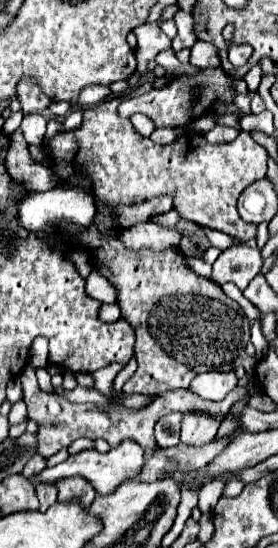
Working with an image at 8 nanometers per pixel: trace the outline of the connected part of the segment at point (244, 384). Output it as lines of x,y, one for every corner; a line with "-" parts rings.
26,366
20,372
20,380
22,380
22,388
24,388
24,402
28,406
28,418
40,424
38,430
38,454
50,458
54,452
58,452
60,448
68,448
74,440
86,436
86,438
104,438
112,448
118,446
124,440
134,440
136,444
140,444
144,448
144,452
152,452
156,448
156,440
154,440
154,424
170,414
170,412
188,412
188,410
210,410
210,412
228,412
236,402
244,400
248,396
248,382
250,382
250,374
244,374
238,380
238,386
222,400
222,402
202,402
202,398
194,398
194,394
190,394
190,390
174,390
170,394
162,394
158,396
148,408
142,410
132,410
126,408
122,404
112,402
110,406
94,406
94,404
78,404
78,402
70,402
58,394
46,394
38,388
36,382
36,374
32,370
32,366

